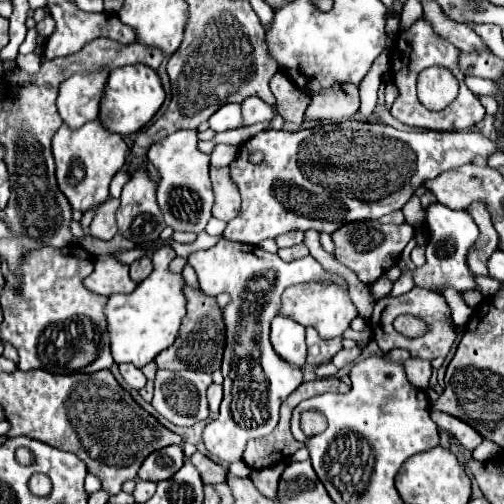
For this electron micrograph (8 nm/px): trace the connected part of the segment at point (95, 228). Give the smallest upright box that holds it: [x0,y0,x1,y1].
[89,198,119,240]

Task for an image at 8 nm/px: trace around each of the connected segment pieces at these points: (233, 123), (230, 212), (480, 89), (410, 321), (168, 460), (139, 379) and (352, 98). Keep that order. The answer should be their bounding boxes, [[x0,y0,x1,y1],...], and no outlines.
[[209,104,241,132],[211,166,241,220],[465,76,497,96],[393,314,427,338],[139,446,183,482],[119,364,145,390],[305,84,360,120]]

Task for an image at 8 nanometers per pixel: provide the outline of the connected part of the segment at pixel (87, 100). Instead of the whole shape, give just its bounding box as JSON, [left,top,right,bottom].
[57,72,107,130]

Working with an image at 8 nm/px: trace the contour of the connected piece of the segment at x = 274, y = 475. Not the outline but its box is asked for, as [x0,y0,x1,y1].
[249,464,285,498]

